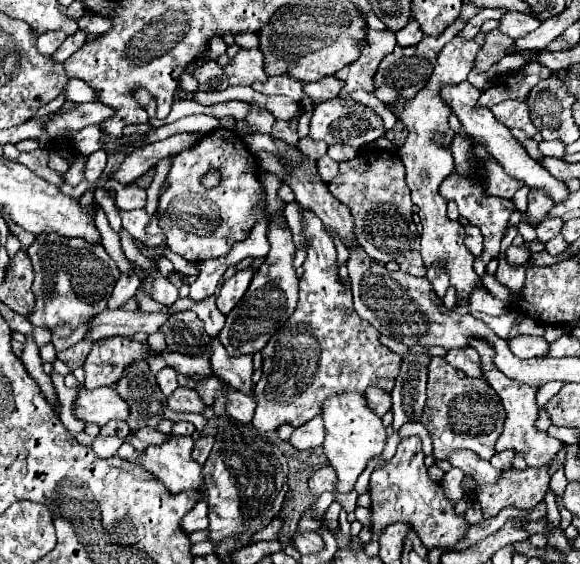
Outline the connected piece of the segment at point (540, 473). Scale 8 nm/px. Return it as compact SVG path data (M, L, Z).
M547 466L527 468L523 472L511 468L503 472L503 478L495 486L479 486L473 482L473 498L481 502L483 518L493 518L505 506L531 508L537 506L549 490Z

